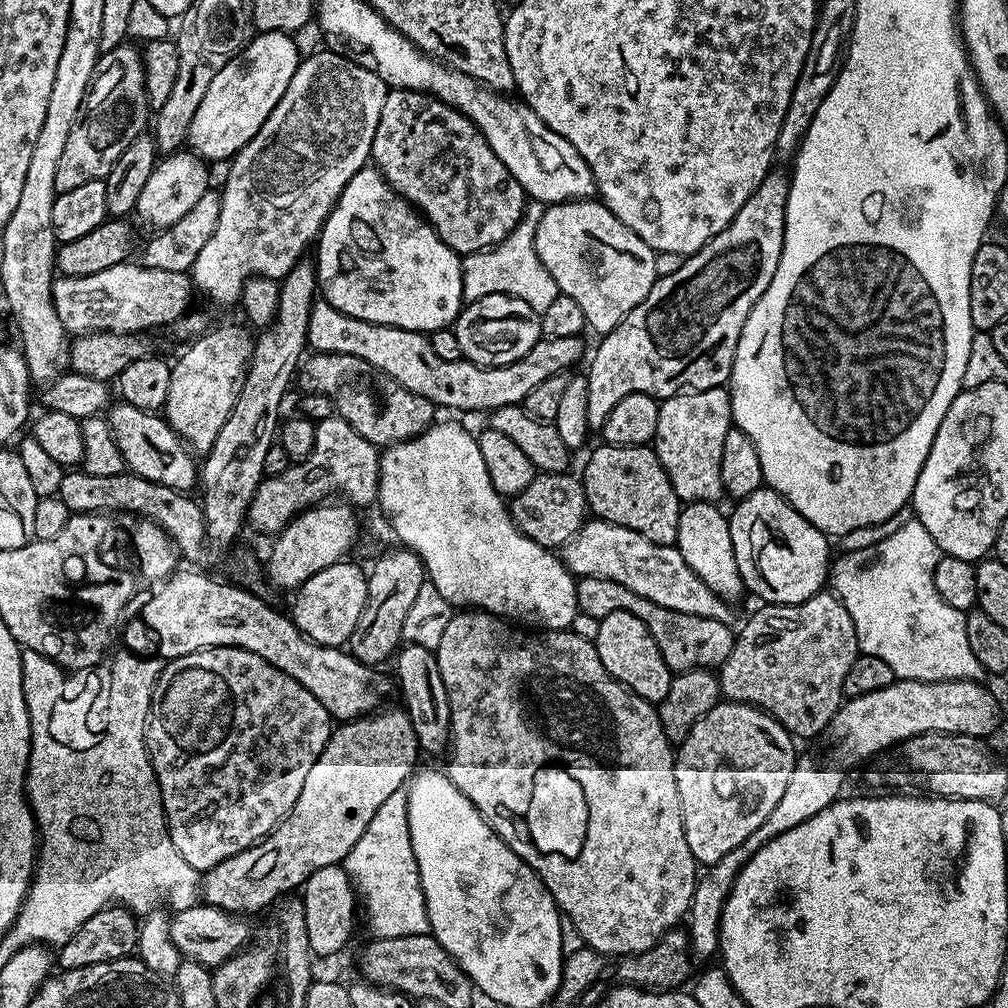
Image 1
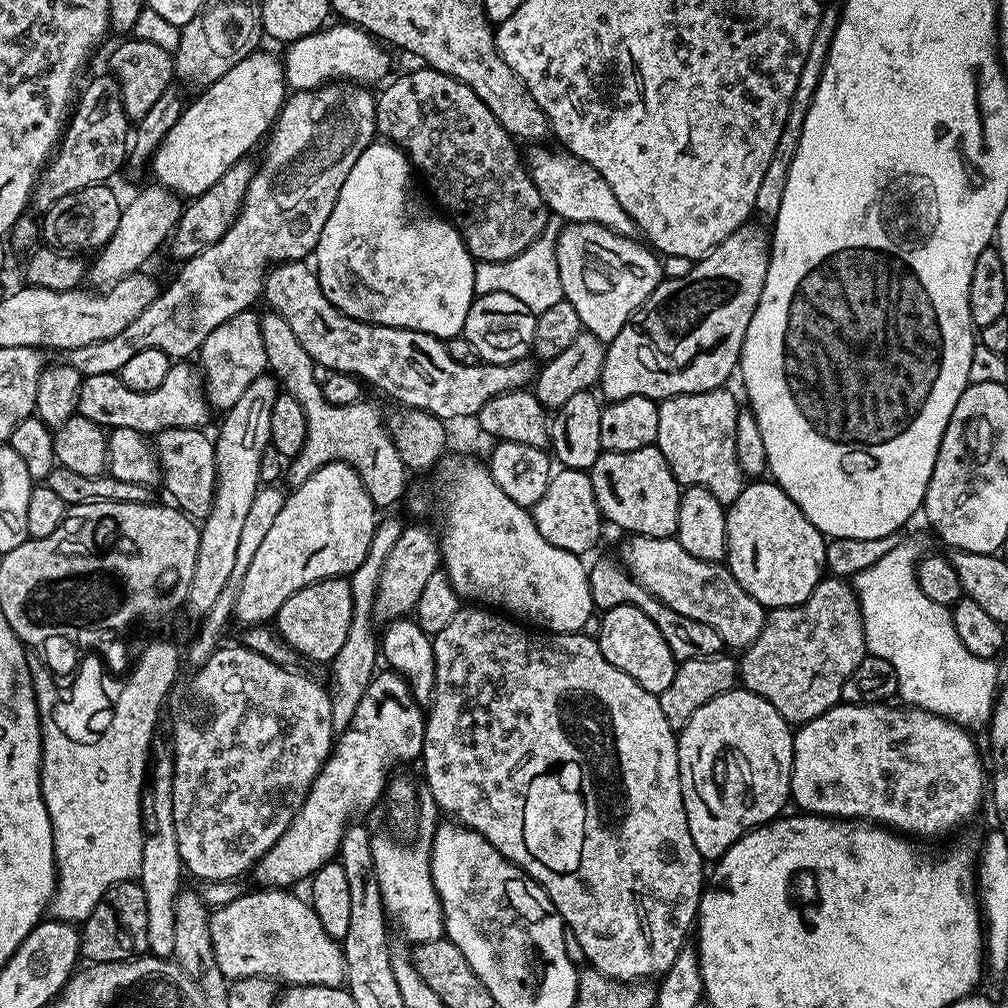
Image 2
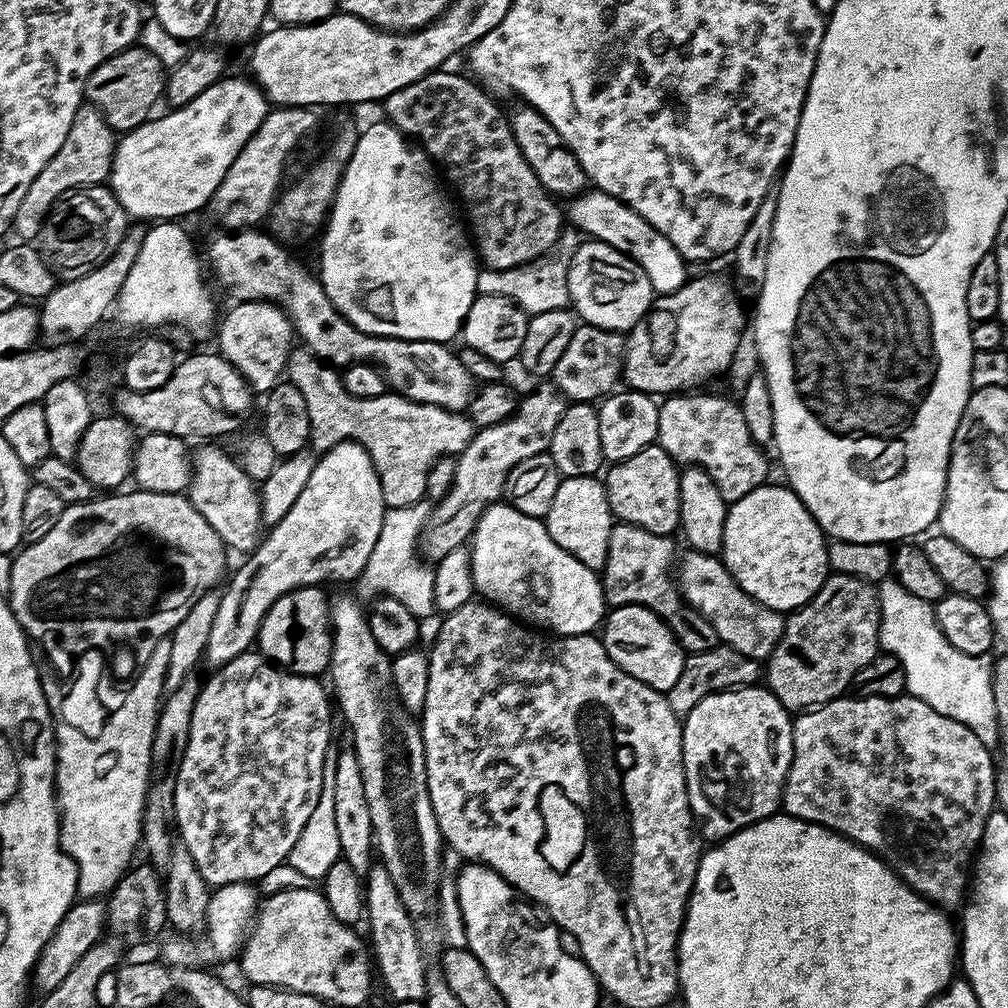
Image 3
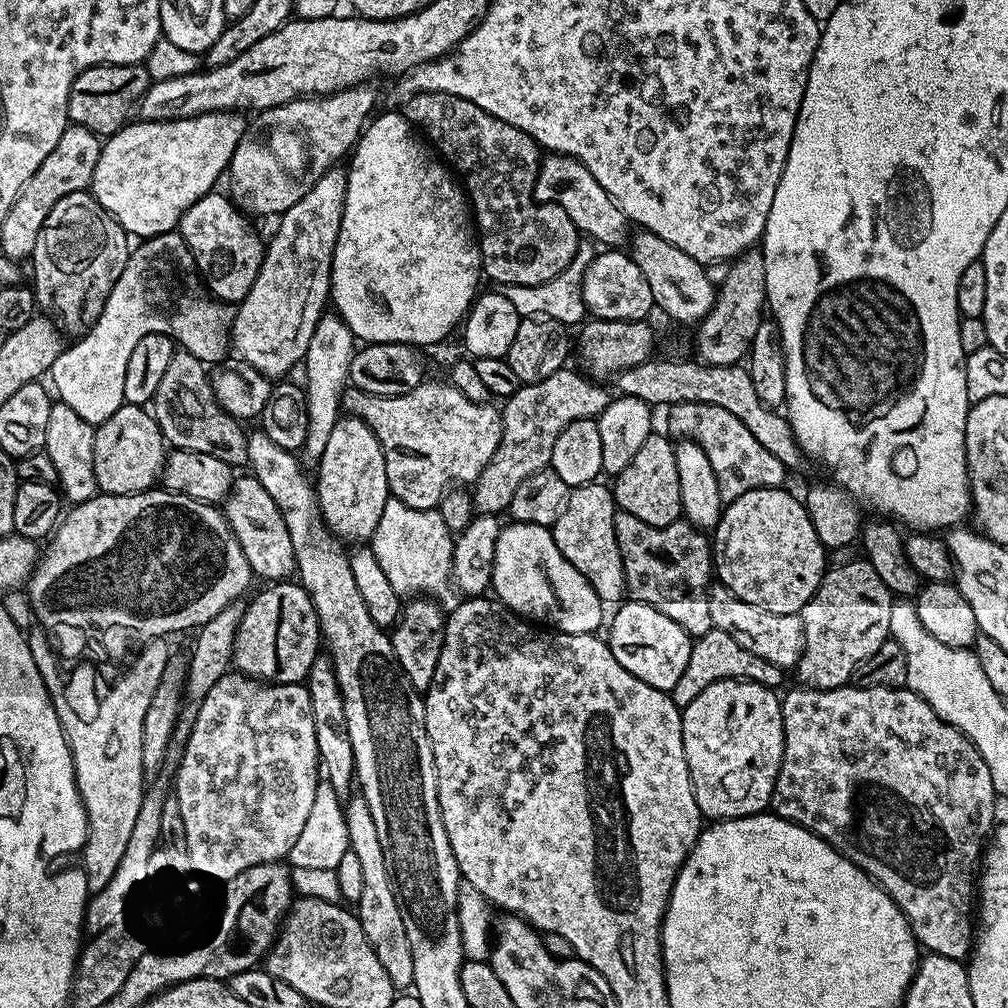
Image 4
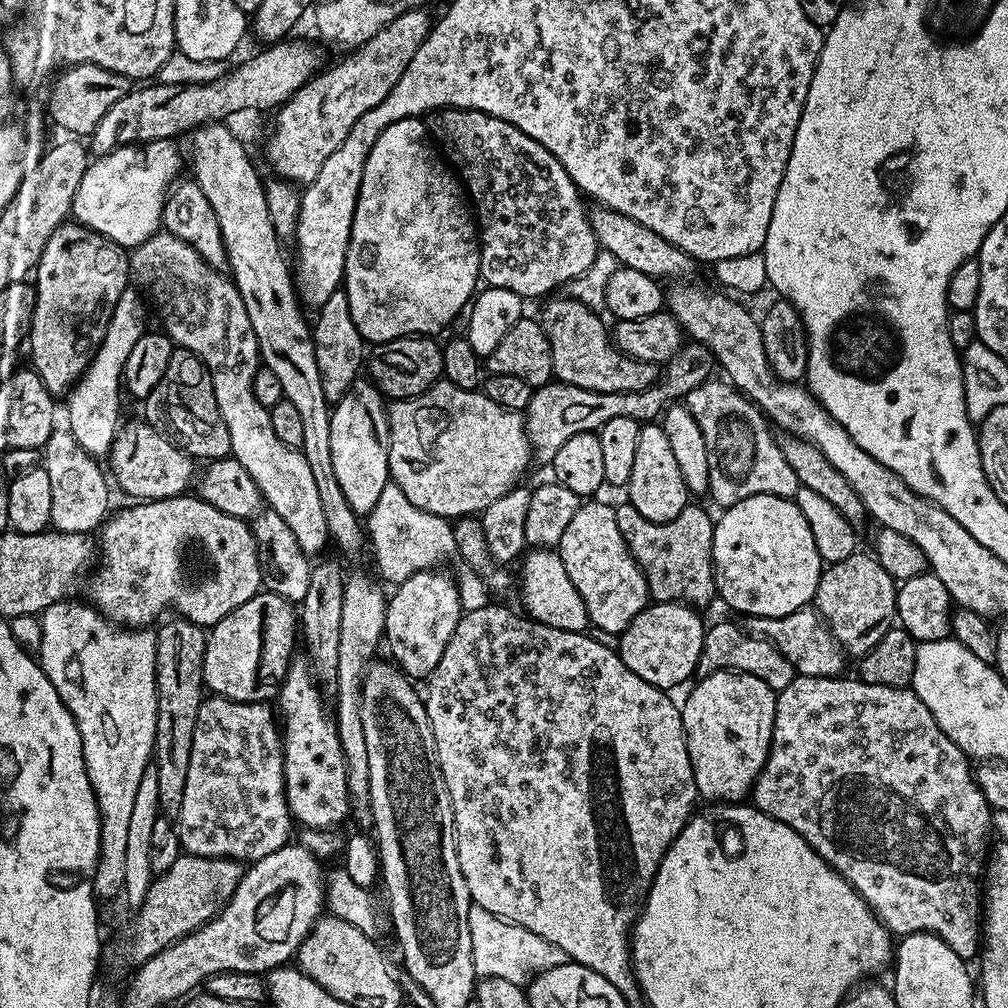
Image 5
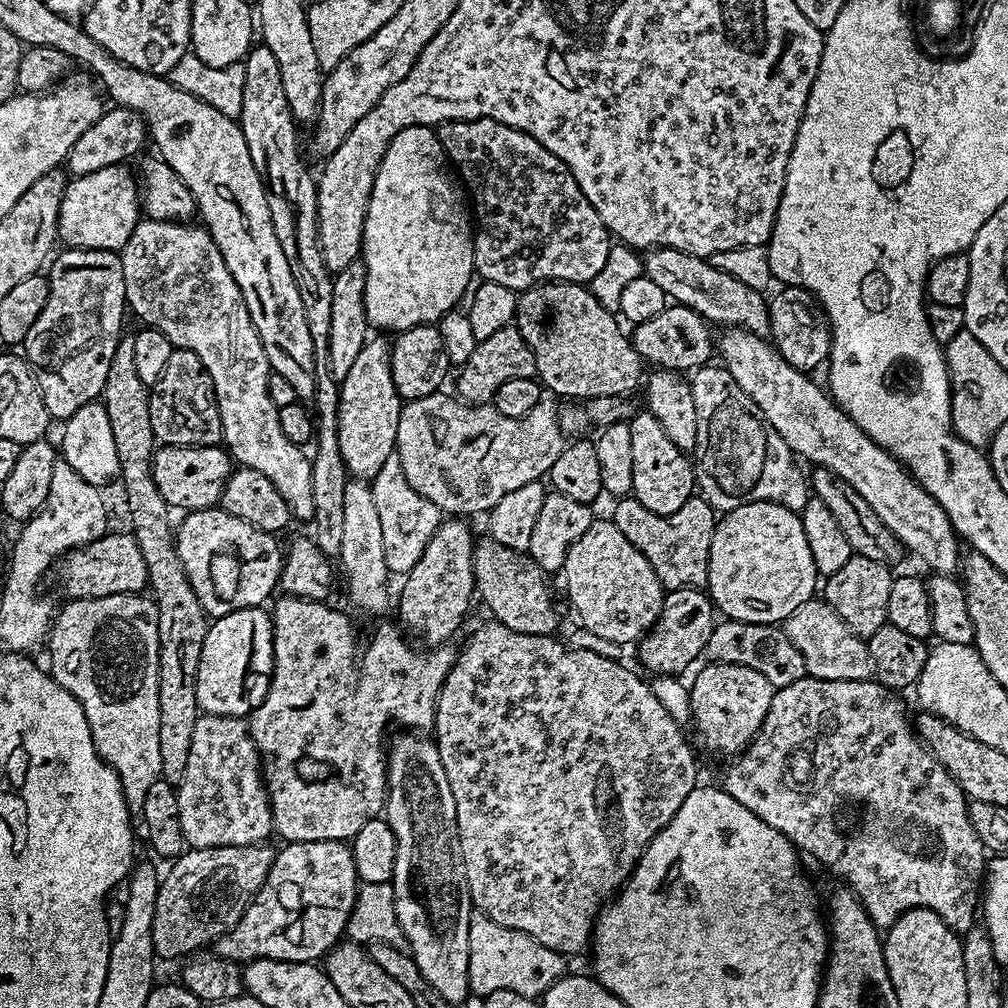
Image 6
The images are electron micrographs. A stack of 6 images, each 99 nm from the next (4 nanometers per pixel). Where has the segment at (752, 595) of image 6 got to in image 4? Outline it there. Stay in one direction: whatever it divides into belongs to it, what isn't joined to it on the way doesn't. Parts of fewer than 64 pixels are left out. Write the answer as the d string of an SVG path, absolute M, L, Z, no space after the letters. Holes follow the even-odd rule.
M783 487L759 488L731 501L721 511L720 521L714 529L716 540L714 536L711 541L715 579L725 584L738 598L742 598L742 602L750 602L750 606L770 610L770 614L799 613L818 590L826 571L826 549L814 530L807 507L784 491Z

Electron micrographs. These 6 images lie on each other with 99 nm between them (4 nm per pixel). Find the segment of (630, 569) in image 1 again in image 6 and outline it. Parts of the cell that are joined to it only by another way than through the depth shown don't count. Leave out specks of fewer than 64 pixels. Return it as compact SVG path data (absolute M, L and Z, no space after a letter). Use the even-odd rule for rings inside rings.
M813 598L802 602L794 614L782 621L784 632L798 646L802 658L806 662L809 676L816 680L870 680L874 669L872 655L865 637L856 636L846 626L841 616L828 605L823 598Z

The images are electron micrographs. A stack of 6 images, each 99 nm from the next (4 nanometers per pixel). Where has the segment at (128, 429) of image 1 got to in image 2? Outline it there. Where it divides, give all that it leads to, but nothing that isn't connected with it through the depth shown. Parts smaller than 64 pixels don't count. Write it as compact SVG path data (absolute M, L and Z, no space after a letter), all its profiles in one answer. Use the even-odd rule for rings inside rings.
M171 428L157 432L154 436L154 451L160 463L162 488L173 496L171 499L175 507L188 513L197 522L203 522L210 514L216 489L216 446L213 437L206 433L199 428Z

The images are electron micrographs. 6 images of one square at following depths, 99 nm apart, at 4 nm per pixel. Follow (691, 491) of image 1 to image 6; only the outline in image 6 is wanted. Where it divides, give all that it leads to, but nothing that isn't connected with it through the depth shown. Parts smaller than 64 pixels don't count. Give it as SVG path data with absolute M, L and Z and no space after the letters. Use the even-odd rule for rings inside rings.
M723 366L712 367L697 368L690 376L694 394L694 410L698 410L698 442L694 453L694 480L698 485L699 495L703 496L708 505L720 514L733 512L743 504L766 502L767 500L778 502L782 507L789 508L797 514L803 513L810 499L810 484L805 473L804 476L800 473L799 466L801 465L797 457L788 449L786 442L778 434L778 430L770 426L766 414L758 410L750 394L746 394L746 390L742 390L742 386L734 382L728 369Z

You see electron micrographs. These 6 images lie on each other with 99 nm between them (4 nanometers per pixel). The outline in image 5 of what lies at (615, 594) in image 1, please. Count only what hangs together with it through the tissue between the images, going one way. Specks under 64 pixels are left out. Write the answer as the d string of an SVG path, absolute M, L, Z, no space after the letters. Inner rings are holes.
M627 502L617 503L615 505L616 517L618 518L618 530L622 530L622 538L626 542L626 546L630 550L630 554L634 558L634 562L642 570L642 574L646 578L646 586L648 587L648 595L655 603L658 604L686 604L690 608L704 610L704 607L713 599L717 599L716 577L712 571L712 543L714 542L714 516L711 516L704 508L699 508L699 503L690 502L683 510L682 514L678 514L678 518L670 518L670 522L650 522L646 518L642 518L642 514L638 514L638 510L634 510L634 506Z

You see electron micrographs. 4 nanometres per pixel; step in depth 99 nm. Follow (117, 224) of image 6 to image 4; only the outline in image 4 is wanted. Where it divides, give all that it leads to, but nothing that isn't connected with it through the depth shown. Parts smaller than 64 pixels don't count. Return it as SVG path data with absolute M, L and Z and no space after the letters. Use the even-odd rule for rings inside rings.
M233 110L207 112L181 120L140 120L125 124L103 141L90 185L92 197L124 227L129 237L147 238L173 231L184 211L213 191L217 187L216 179L227 173L234 150L244 137L246 120L240 116L243 115Z

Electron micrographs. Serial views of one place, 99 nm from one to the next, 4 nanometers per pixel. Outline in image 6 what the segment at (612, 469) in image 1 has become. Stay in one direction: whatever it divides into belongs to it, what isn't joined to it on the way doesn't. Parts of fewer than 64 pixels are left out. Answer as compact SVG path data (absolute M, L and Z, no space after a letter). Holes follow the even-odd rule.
M640 410L627 421L630 426L630 447L634 457L634 486L631 495L654 514L674 514L694 495L694 464L670 442L670 434L662 430L662 422L647 410Z

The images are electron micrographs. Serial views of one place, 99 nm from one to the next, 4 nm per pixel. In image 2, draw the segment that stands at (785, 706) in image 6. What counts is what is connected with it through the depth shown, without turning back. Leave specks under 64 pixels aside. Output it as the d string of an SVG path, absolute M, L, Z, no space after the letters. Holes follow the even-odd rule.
M839 703L835 704L830 710L826 710L818 718L814 718L810 722L799 725L795 729L794 735L792 737L792 791L790 793L791 803L797 804L799 811L804 814L811 814L814 816L830 816L833 818L839 818L842 820L863 820L865 822L871 822L874 824L881 825L889 830L895 830L900 834L907 834L909 837L917 838L916 836L944 836L947 832L952 832L955 830L959 824L964 824L967 820L972 820L976 816L976 811L980 808L980 803L985 803L986 800L986 764L980 761L980 752L976 749L976 744L972 741L973 733L969 729L956 724L953 720L948 720L944 716L935 716L932 712L925 712L923 708L913 708L911 706L904 706L900 708L888 708L887 703L883 704L846 704Z

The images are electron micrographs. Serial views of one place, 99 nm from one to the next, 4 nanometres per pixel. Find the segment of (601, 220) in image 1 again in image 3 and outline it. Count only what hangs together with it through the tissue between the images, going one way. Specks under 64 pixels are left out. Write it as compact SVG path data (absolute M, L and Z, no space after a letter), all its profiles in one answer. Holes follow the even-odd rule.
M584 240L569 257L567 274L569 301L585 324L621 334L627 333L644 316L654 303L650 278L638 262L620 253L604 241Z

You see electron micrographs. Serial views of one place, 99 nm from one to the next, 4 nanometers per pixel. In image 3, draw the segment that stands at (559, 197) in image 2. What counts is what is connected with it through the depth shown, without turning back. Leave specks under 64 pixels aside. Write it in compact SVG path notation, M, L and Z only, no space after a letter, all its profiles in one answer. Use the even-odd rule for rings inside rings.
M590 188L581 195L571 197L569 204L572 205L566 208L566 216L567 219L568 216L572 219L573 226L581 228L587 233L585 234L587 237L604 241L607 245L638 262L643 272L650 278L650 284L655 293L673 292L680 289L687 280L687 261L673 243L620 199L600 189Z

